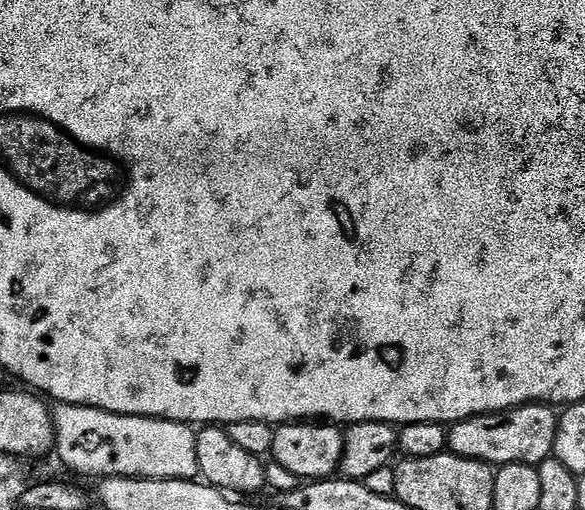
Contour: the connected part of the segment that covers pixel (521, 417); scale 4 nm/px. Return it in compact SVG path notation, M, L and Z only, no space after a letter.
M544 403L520 405L507 411L475 415L471 419L463 419L448 426L448 452L494 467L511 463L542 465L548 457L553 456L558 416L558 410L554 406Z

